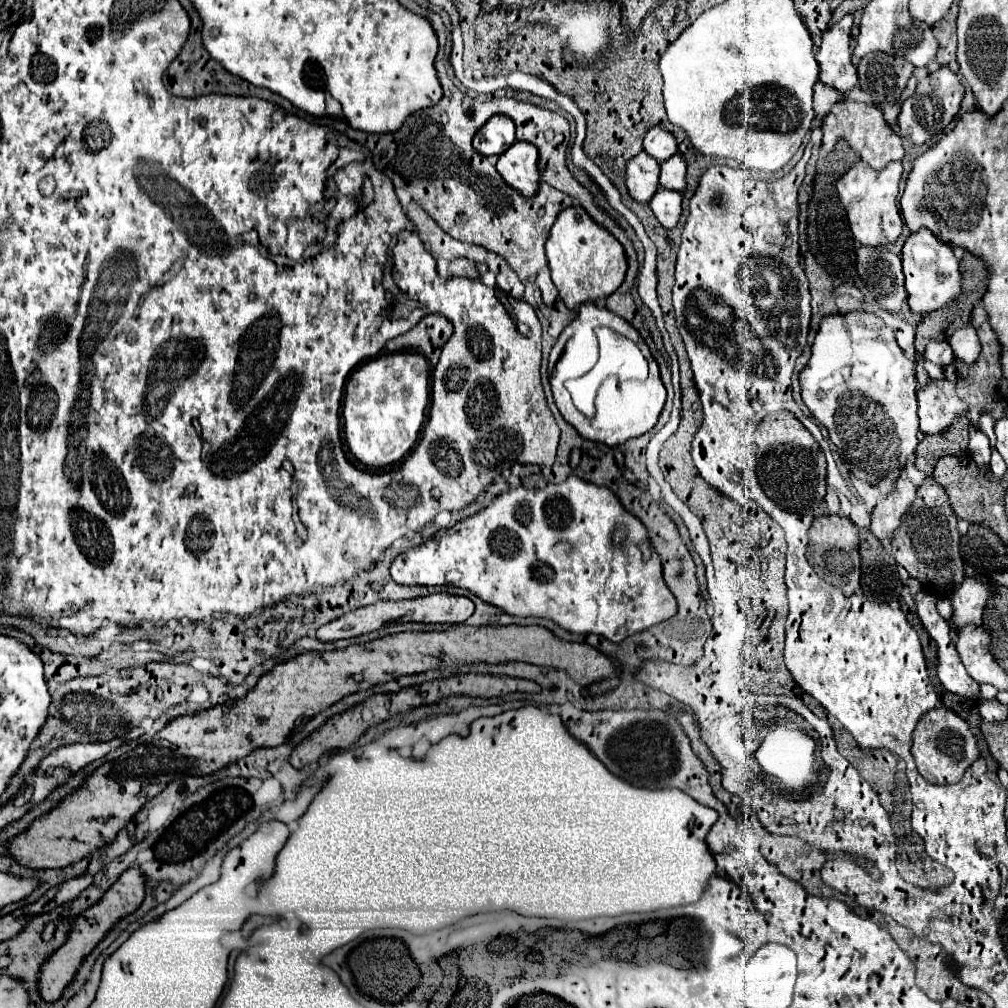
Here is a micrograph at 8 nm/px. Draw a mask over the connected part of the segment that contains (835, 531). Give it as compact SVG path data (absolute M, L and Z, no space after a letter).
M825 515L817 517L809 529L809 547L807 547L807 559L829 585L843 591L845 597L851 597L855 589L859 587L861 577L861 559L859 559L859 531L857 525L839 515Z

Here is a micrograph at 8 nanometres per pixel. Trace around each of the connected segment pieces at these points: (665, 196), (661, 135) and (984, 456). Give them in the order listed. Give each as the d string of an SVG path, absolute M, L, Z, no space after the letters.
M659 187L653 199L649 201L649 207L653 209L655 217L665 229L673 229L681 217L681 193L679 191L669 191Z
M651 127L651 131L645 135L643 147L659 163L667 161L669 157L673 157L677 153L677 141L675 141L675 137L671 133L667 133L665 129L661 129L661 127Z
M981 431L971 433L969 451L971 451L973 461L975 461L979 467L989 467L989 445L987 445L987 435L983 435Z

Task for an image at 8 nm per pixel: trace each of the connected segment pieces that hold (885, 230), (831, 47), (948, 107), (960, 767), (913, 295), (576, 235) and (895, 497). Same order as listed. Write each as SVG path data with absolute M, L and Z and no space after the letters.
M865 161L855 163L845 175L837 179L837 195L847 211L847 219L851 225L851 231L855 239L869 247L889 245L895 243L903 229L903 217L897 207L897 195L899 195L899 181L901 181L903 167L899 161L889 163L885 169L875 171Z
M845 15L825 31L819 47L819 79L843 95L857 85L857 71L851 63L851 27L853 15Z
M941 67L935 73L929 73L923 81L917 83L915 93L903 103L899 113L899 131L903 137L911 139L915 145L923 145L947 129L947 125L955 119L961 109L961 101L965 95L965 87L959 77L949 69Z
M947 707L931 709L919 719L913 731L911 753L917 761L917 769L923 775L923 779L939 785L959 781L965 775L965 771L971 767L971 763L979 757L977 739L969 731L969 725Z
M923 227L911 233L903 245L901 261L905 273L905 289L909 291L907 303L915 313L927 315L931 311L945 307L947 303L957 299L957 295L961 295L961 261L955 257L953 247L949 243L943 243L937 235L933 235L933 231Z
M581 205L565 207L557 215L557 221L549 231L545 251L553 283L569 309L575 309L577 305L595 301L599 297L609 297L613 291L617 291L627 273L627 257L623 245Z
M905 477L897 479L895 489L889 495L885 495L885 499L881 499L871 513L871 527L869 527L871 533L879 541L885 541L885 537L893 539L893 533L899 529L915 497L917 497L917 487Z

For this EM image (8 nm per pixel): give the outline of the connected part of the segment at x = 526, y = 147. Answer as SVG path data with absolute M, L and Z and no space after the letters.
M515 141L505 153L499 155L497 171L501 177L525 197L533 197L539 187L537 147L527 141Z

